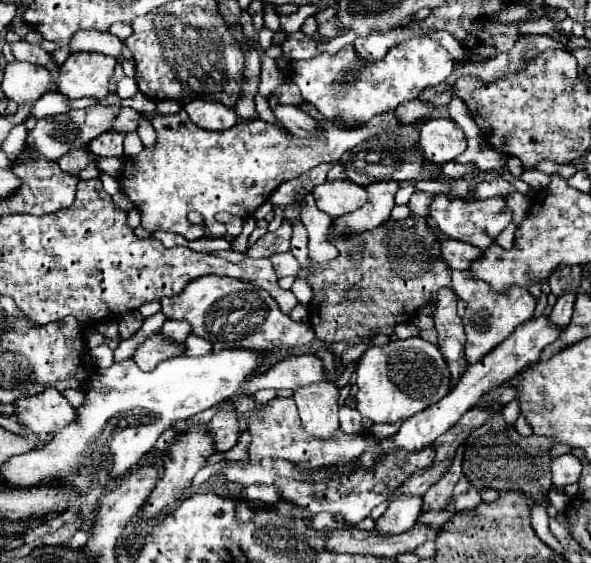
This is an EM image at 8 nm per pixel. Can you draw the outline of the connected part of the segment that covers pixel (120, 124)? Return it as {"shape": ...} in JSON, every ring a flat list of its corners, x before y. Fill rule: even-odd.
{"shape":[[121,107,119,115,115,117,113,125,111,125,111,131,117,131,117,133,129,133,129,131,135,131,137,129,137,121,141,119,143,115,137,113,135,109,131,107]]}

